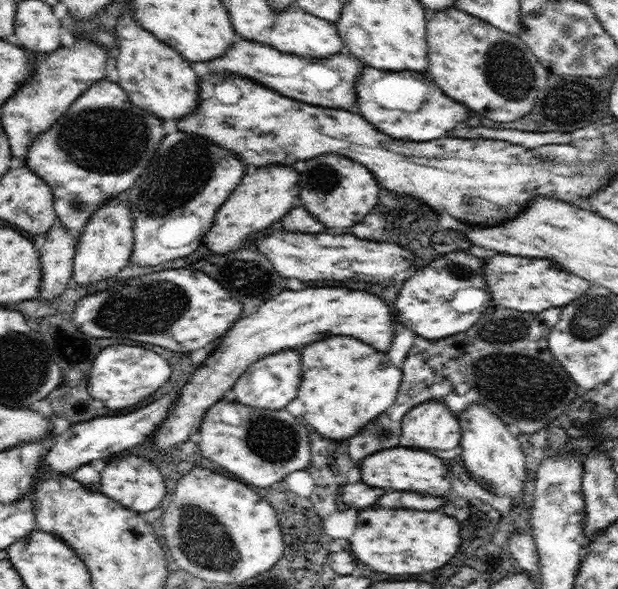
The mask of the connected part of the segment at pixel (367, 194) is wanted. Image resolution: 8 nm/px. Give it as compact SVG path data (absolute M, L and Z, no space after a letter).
M324 154L310 158L305 166L307 168L300 172L297 205L307 209L327 228L351 228L377 204L379 184L373 178L374 174L359 162L353 162L352 158L342 154Z

